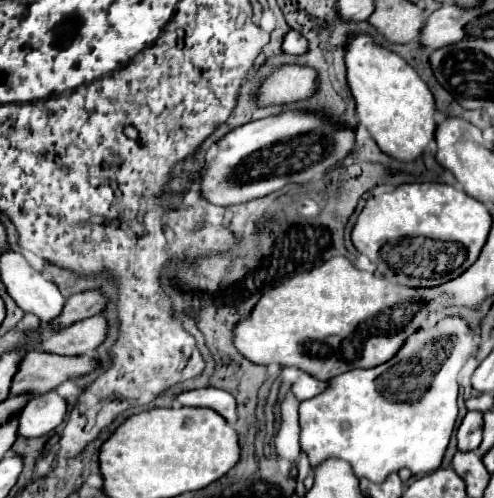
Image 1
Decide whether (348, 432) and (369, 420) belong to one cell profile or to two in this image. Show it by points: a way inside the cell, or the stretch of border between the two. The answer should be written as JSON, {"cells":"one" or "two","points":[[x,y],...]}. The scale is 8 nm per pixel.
{"cells":"one","points":[[358,430]]}

